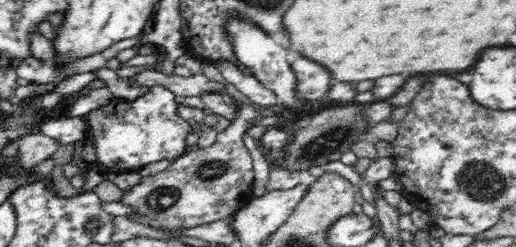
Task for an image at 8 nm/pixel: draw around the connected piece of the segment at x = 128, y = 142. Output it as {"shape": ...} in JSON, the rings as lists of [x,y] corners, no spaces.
{"shape":[[[161,86],[151,87],[149,93],[133,101],[113,98],[106,105],[81,116],[87,129],[85,140],[91,140],[96,153],[95,166],[105,175],[139,172],[146,165],[162,160],[177,160],[190,147],[186,138],[193,131],[188,119],[178,113],[176,95]]]}

